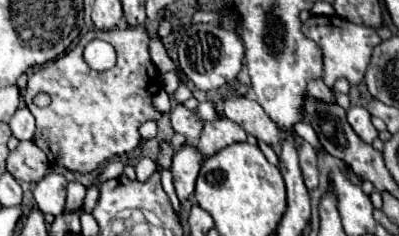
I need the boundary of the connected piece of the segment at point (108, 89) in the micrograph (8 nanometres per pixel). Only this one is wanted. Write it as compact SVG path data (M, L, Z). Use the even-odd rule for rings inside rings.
M143 25L89 31L81 37L75 49L28 73L23 99L35 117L33 143L46 155L51 155L55 165L67 167L73 173L91 173L111 157L133 151L141 139L141 123L161 119L161 113L151 105L153 95L161 89L161 81L147 49L149 35ZM91 39L103 39L115 47L117 65L111 71L93 71L83 61L83 47ZM37 93L47 93L51 103L47 107L37 107L33 103Z

